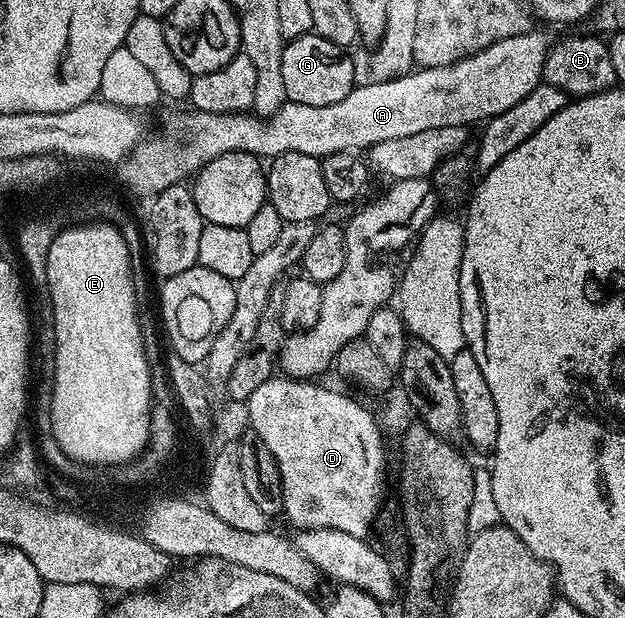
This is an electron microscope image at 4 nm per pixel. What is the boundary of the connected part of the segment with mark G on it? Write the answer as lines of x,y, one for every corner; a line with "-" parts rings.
313,34
289,41
282,49
280,67
286,99
292,104
332,106
332,102
340,102
340,98
344,98
356,86
351,53
328,42
328,38

